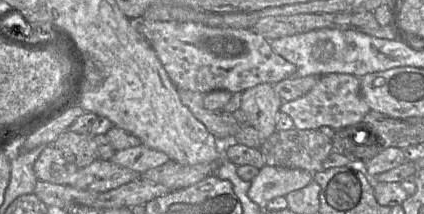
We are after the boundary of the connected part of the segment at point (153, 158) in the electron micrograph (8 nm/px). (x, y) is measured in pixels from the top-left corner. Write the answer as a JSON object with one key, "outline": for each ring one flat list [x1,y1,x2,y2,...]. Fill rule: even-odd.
{"outline":[[144,144,115,151,110,159,113,163,129,168,138,174,163,165,169,160,166,153]]}

